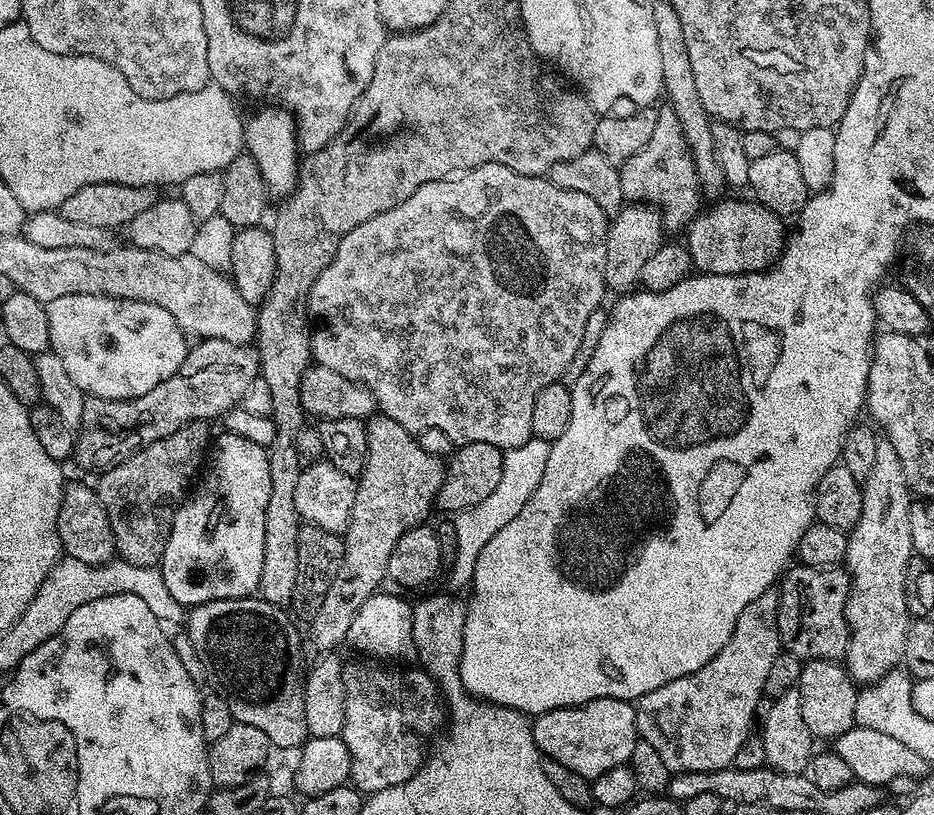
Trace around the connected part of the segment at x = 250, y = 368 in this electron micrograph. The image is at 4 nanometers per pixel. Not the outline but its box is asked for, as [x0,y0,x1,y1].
[74,340,260,470]

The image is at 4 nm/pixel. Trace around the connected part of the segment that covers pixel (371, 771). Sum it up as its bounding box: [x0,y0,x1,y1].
[340,662,446,793]

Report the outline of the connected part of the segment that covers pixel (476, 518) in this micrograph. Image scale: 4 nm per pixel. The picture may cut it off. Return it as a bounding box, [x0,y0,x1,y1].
[448,438,552,589]

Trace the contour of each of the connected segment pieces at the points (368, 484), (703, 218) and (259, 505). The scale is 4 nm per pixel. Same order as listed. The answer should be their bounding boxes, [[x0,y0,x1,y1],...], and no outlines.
[[306,414,445,654],[686,198,786,276],[158,431,270,606]]

